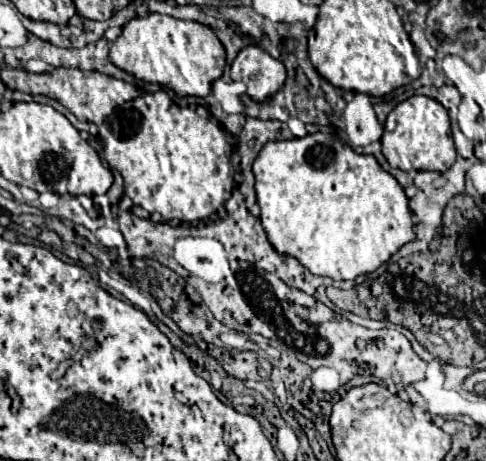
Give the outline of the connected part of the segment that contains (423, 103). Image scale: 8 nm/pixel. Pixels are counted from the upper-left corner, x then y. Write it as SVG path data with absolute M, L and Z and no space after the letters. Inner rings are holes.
M414 95L390 111L384 123L380 143L382 143L382 153L390 163L390 167L396 167L402 171L418 169L418 171L444 173L456 161L456 149L450 133L448 111L438 101L424 95Z

